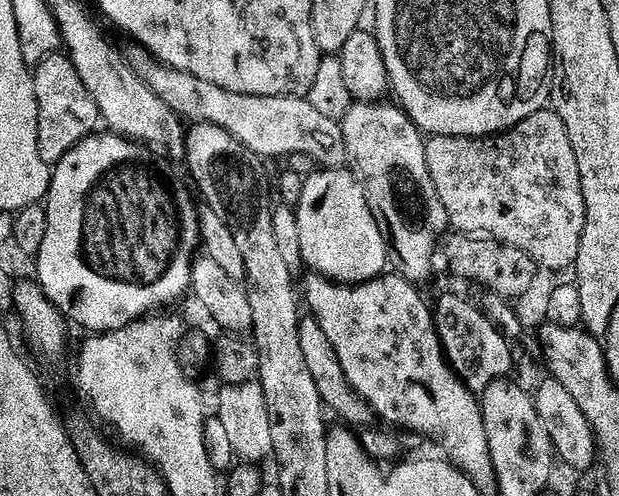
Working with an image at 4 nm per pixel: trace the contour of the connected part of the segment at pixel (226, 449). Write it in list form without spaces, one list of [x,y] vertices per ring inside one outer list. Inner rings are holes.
[[[249,382],[237,387],[227,387],[216,408],[220,423],[220,436],[211,437],[210,459],[217,469],[236,469],[240,465],[259,465],[268,455],[270,426],[266,414],[263,390],[259,382]]]

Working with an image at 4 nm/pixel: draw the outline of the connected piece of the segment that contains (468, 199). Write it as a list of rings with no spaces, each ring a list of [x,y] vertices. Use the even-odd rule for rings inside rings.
[[[541,110],[535,112],[530,118],[526,118],[516,128],[511,128],[508,132],[502,132],[498,136],[489,136],[487,138],[461,138],[458,136],[432,136],[431,139],[423,145],[422,164],[428,167],[428,176],[432,179],[432,188],[436,191],[436,196],[440,199],[440,204],[444,207],[444,212],[448,215],[450,223],[456,227],[457,233],[463,234],[469,238],[487,238],[506,249],[515,250],[520,256],[529,256],[542,267],[551,269],[561,268],[563,265],[575,265],[578,256],[578,246],[580,245],[580,232],[584,228],[583,219],[578,218],[578,212],[572,209],[572,204],[568,201],[568,180],[559,172],[556,167],[560,160],[568,160],[571,157],[569,148],[569,138],[566,134],[566,128],[562,126],[562,118],[558,118],[556,112],[551,110]]]

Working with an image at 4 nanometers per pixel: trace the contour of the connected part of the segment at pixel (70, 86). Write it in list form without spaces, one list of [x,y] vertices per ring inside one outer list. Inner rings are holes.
[[[51,54],[39,64],[35,65],[31,73],[34,94],[38,102],[38,154],[42,162],[54,166],[74,146],[78,146],[83,140],[89,139],[92,132],[98,128],[100,111],[96,108],[88,91],[82,86],[78,74],[74,70],[72,61],[67,55]]]

